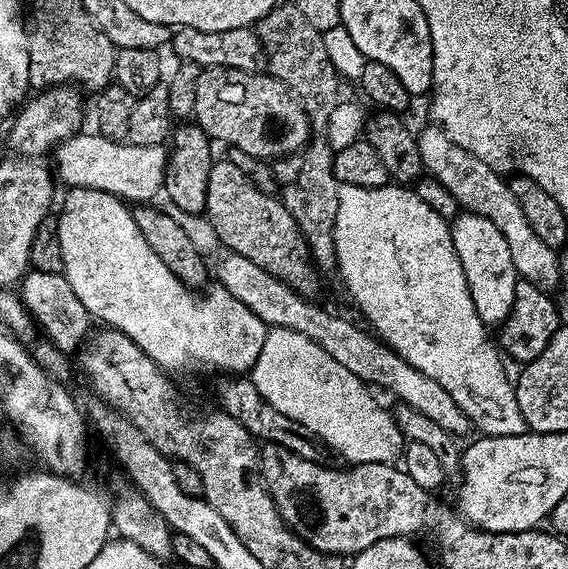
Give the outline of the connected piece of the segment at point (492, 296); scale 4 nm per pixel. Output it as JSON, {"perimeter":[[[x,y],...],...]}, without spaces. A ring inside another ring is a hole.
{"perimeter":[[[461,212],[450,226],[454,251],[457,252],[458,263],[462,263],[462,271],[466,275],[466,283],[474,299],[476,314],[484,320],[485,326],[499,326],[512,314],[512,304],[516,298],[518,274],[514,259],[510,259],[510,247],[506,247],[502,231],[498,231],[498,227],[490,223],[490,219],[477,213]]]}

